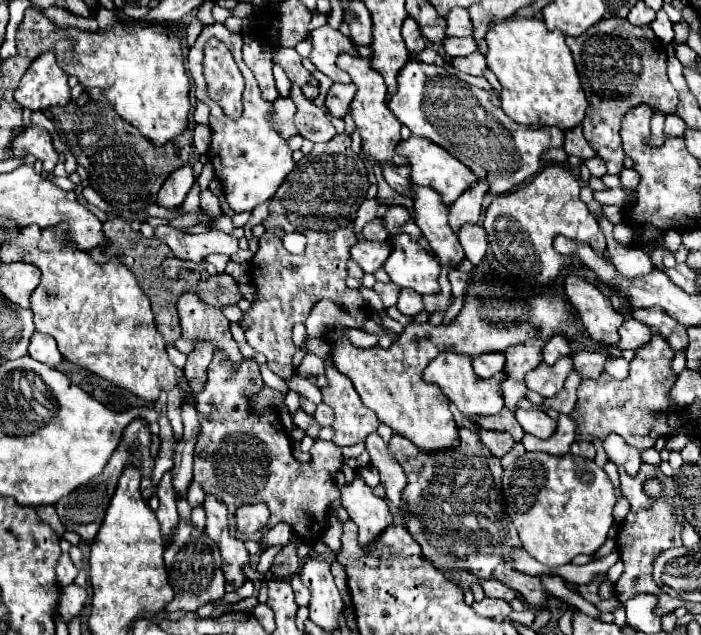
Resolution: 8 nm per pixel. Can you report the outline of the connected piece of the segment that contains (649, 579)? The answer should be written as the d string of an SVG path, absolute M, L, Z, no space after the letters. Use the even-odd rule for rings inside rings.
M641 463L641 469L637 475L629 475L627 471L619 469L619 475L621 475L621 491L623 495L627 497L627 501L631 503L631 511L627 513L623 525L619 527L619 533L617 533L617 551L625 563L625 571L623 575L617 579L615 583L615 591L617 591L617 599L619 601L625 601L629 597L635 597L639 593L653 593L657 597L663 595L663 591L659 591L657 583L653 581L653 575L651 575L651 567L655 563L655 557L659 557L661 551L665 549L671 549L671 547L679 547L681 545L681 533L683 533L683 525L677 521L677 515L675 513L681 513L681 497L677 495L677 485L673 481L673 477L667 477L659 471L657 465L649 465L649 463ZM647 477L657 477L665 483L665 489L667 489L667 495L659 501L653 501L649 499L645 493L643 493L643 481Z

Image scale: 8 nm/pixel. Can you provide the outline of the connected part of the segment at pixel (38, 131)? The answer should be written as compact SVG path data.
M31 125L25 127L11 145L11 151L15 157L25 157L25 155L35 155L39 161L43 161L43 169L47 173L53 171L53 167L59 161L59 155L51 143L51 135L47 133L47 129L39 127L39 125Z

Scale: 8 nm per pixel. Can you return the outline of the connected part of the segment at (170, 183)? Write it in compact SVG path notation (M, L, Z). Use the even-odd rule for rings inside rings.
M189 163L183 165L183 167L179 167L179 171L173 171L173 173L165 179L165 183L163 183L161 191L159 191L157 205L169 207L169 209L179 207L179 205L183 203L187 191L191 189L193 181L195 181L195 177L193 177L193 167L191 167Z

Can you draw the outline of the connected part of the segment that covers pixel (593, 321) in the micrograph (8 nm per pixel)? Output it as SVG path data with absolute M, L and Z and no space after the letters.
M571 271L565 277L563 287L569 303L581 317L583 327L595 341L603 341L607 345L619 341L617 329L623 325L625 319L613 309L611 301L595 285Z

